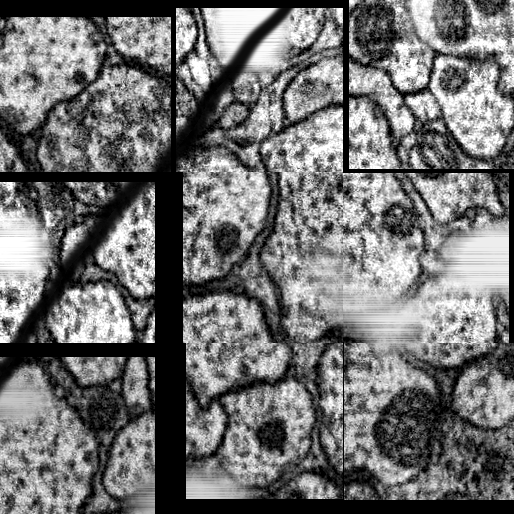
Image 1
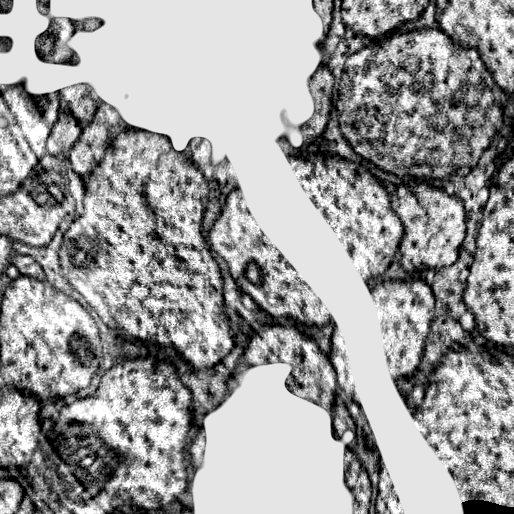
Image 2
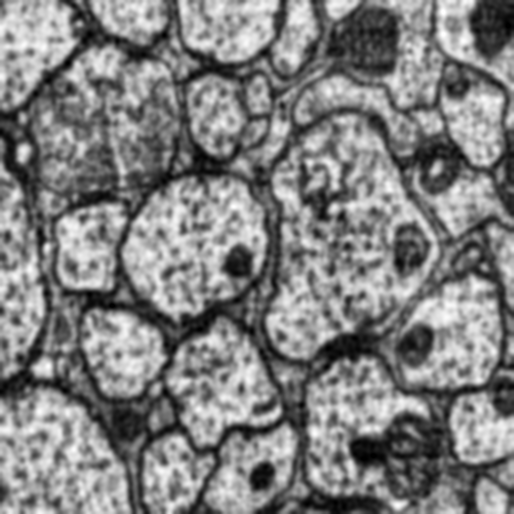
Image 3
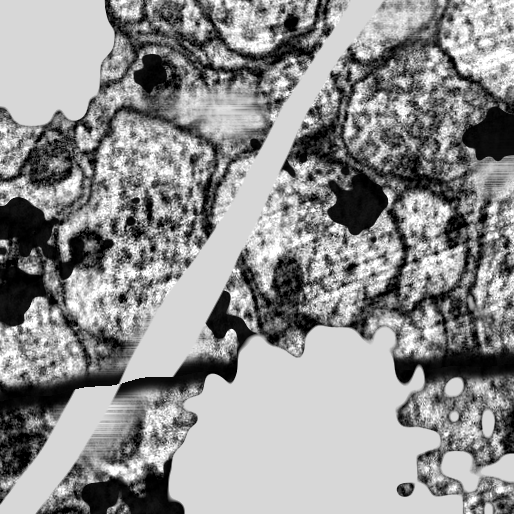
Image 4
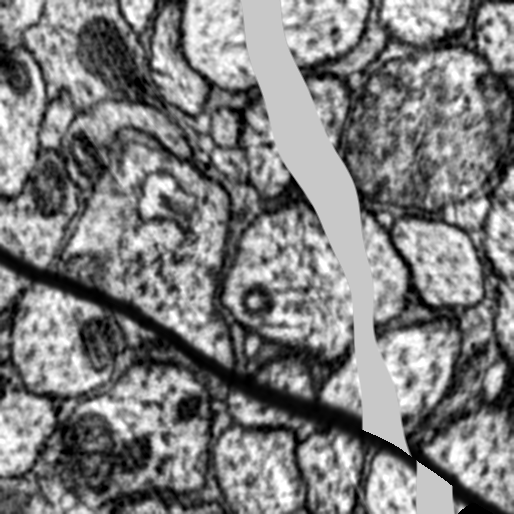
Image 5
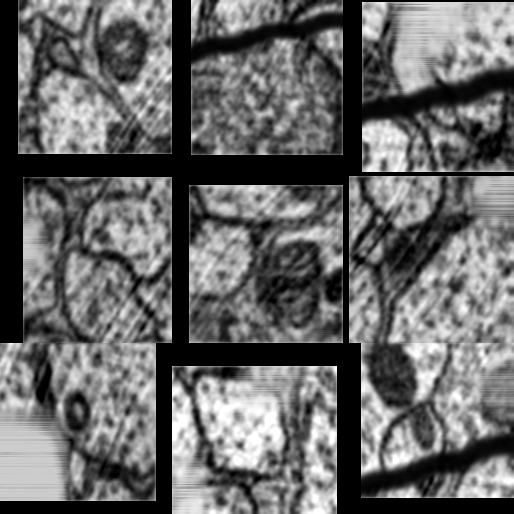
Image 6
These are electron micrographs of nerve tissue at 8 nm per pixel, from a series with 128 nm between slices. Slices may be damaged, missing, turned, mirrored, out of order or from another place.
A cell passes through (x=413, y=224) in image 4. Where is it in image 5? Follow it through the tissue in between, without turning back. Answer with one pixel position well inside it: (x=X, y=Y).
(x=442, y=255)

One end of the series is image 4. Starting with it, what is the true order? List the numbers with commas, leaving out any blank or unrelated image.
4, 1, 2, 3, 6, 5

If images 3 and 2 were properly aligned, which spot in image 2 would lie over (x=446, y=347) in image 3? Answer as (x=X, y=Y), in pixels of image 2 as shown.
(x=56, y=352)

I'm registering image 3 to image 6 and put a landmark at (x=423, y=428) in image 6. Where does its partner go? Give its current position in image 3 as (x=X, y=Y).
(x=455, y=76)

